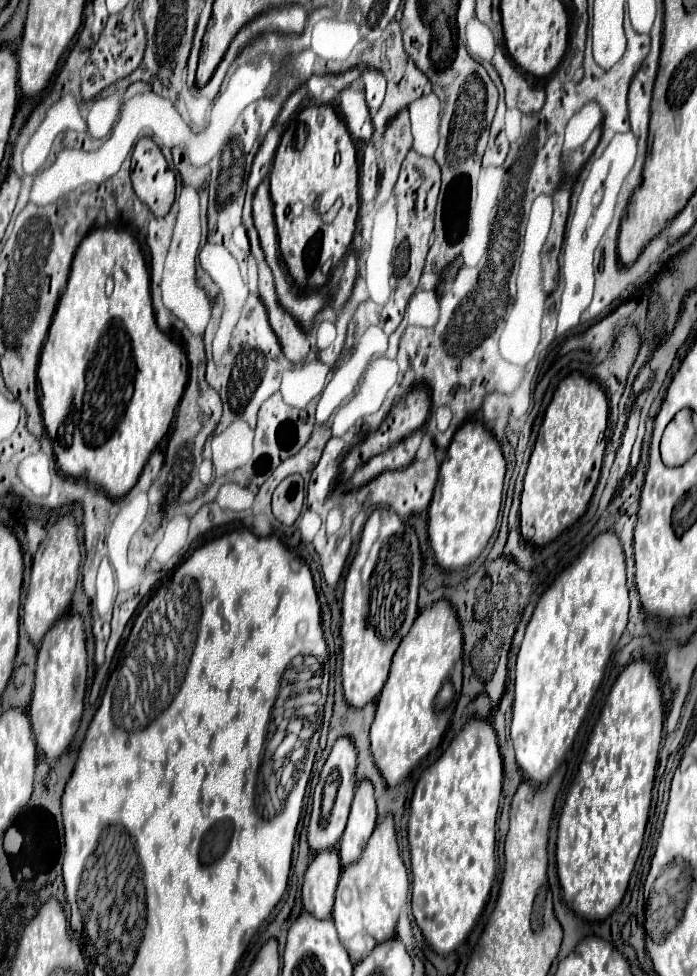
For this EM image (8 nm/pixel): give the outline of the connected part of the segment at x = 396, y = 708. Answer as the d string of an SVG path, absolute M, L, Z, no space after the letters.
M437 601L419 613L411 631L397 647L389 679L377 699L377 713L371 725L371 753L389 787L397 787L407 779L413 767L439 745L451 719L447 709L455 711L461 691L461 663L463 635L457 615L447 601Z

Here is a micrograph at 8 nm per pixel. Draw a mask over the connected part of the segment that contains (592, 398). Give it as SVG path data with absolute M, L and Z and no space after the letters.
M579 373L563 379L545 411L533 447L521 495L521 535L533 545L547 545L571 527L587 509L595 491L605 452L607 397L603 389Z

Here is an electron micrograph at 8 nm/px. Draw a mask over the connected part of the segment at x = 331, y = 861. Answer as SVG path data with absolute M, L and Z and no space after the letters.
M335 849L319 851L303 879L303 909L317 919L329 919L335 901L335 889L341 875L341 863Z

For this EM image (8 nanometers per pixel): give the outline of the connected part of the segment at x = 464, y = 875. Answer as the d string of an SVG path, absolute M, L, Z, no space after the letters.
M471 719L451 741L435 765L427 767L415 785L407 825L413 871L413 917L437 953L455 951L477 923L497 875L495 823L503 787L503 761L497 737L487 721Z

